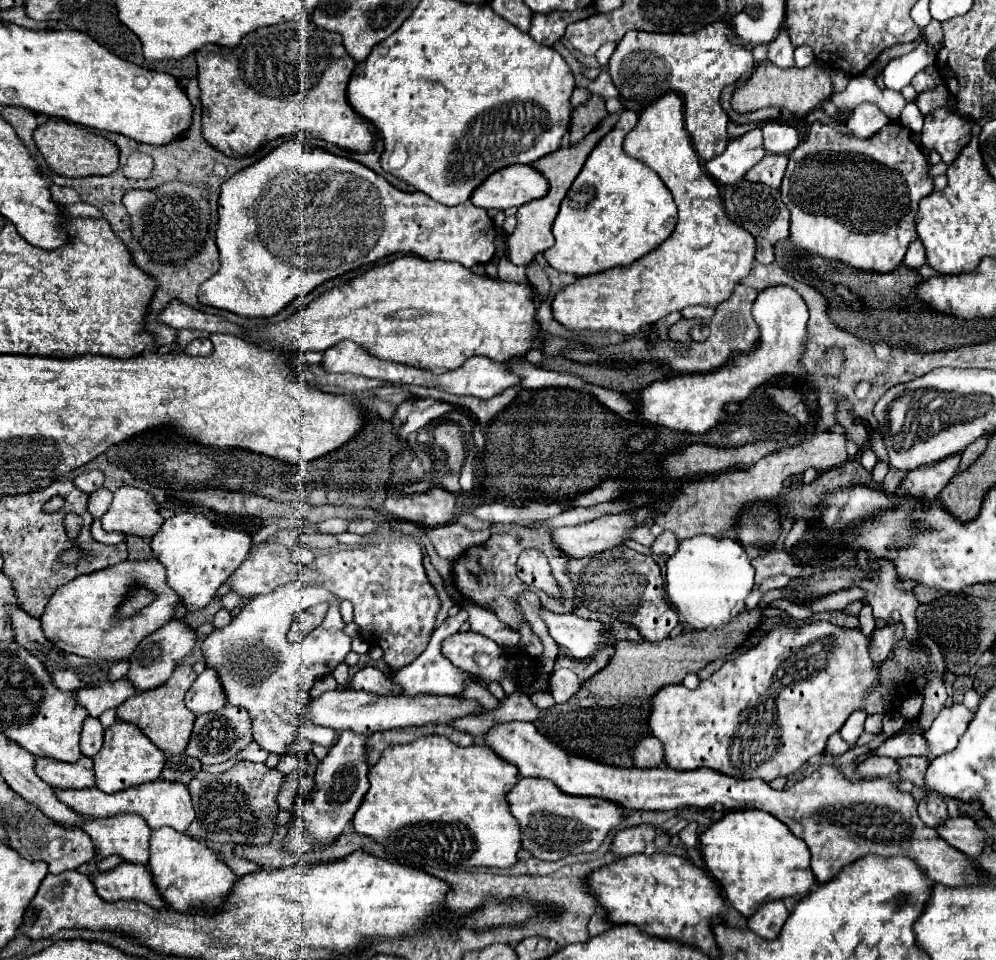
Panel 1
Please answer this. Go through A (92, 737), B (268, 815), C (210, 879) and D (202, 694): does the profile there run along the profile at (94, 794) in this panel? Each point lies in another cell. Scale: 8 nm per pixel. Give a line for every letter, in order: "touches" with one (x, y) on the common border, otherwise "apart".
A: apart
B: touches (192, 806)
C: touches (169, 827)
D: apart

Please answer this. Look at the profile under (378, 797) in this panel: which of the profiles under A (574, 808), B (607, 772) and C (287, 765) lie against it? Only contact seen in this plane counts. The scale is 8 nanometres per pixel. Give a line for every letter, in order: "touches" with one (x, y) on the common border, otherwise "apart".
A: touches (513, 815)
B: touches (503, 758)
C: apart

